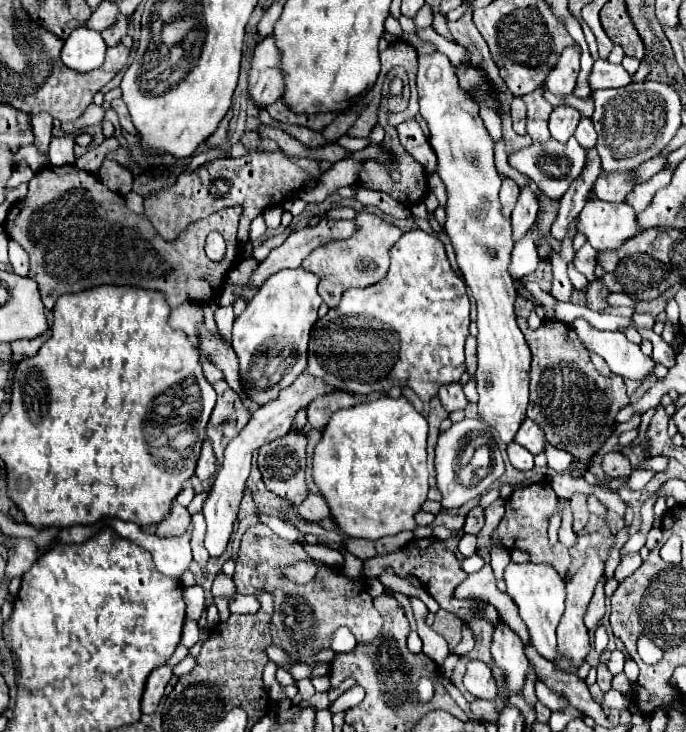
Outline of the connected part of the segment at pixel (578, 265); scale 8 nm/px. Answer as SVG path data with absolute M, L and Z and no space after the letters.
M585 243L585 245L577 251L577 255L575 255L575 259L573 259L573 265L575 265L575 269L581 271L589 281L593 281L593 279L595 279L593 271L595 271L595 265L597 265L597 257L599 257L599 251L595 251L589 243Z

